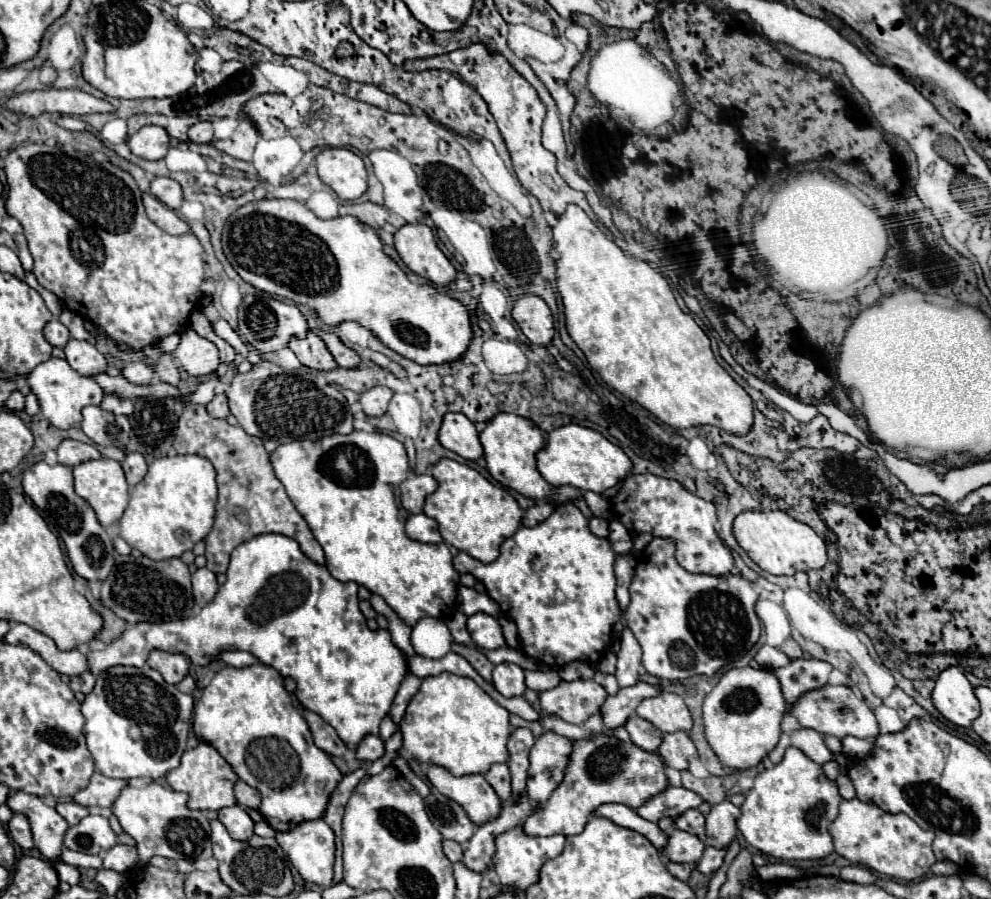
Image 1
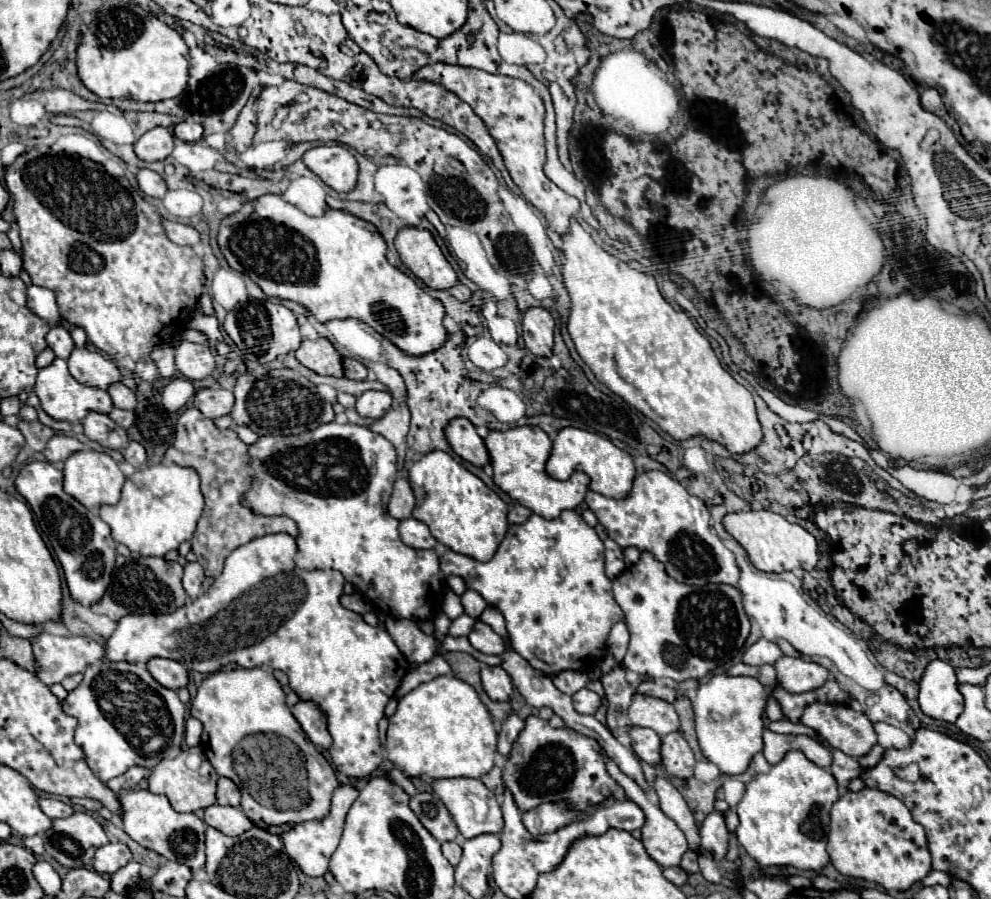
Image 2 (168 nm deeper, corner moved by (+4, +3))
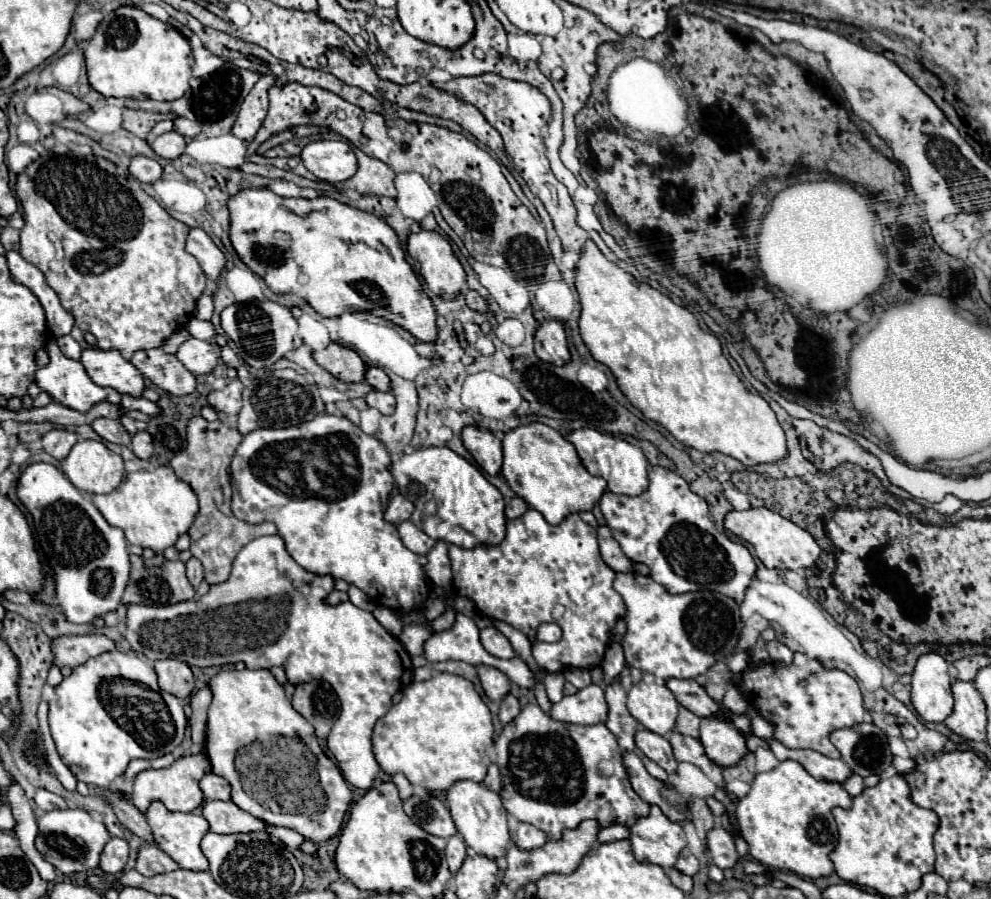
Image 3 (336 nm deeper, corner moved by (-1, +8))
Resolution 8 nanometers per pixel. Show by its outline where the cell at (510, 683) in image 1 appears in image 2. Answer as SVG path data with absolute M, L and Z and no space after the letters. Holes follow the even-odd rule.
M482 666L482 684L486 694L492 700L504 702L510 700L512 692L514 692L514 684L510 682L510 674L506 674L506 670L502 670L502 666Z

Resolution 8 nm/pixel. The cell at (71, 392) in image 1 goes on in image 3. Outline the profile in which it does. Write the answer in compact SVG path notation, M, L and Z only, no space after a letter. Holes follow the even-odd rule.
M49 339L49 343L45 345L45 351L47 351L47 355L49 355L49 363L47 363L45 367L37 369L37 373L35 373L35 383L39 385L41 391L47 391L53 401L57 401L57 403L61 403L61 405L65 405L65 407L69 407L69 409L75 409L75 411L79 411L79 413L89 411L93 405L97 405L97 403L101 403L101 401L109 401L109 403L119 403L119 401L121 401L121 395L119 395L115 389L95 385L95 383L91 381L91 377L85 373L83 365L81 365L79 361L67 359L67 357L59 351L55 339Z

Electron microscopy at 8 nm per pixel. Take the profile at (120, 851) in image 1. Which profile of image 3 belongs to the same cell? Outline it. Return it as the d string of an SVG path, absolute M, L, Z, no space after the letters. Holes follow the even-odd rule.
M111 837L101 853L101 869L109 875L119 875L129 859L129 845L125 839Z

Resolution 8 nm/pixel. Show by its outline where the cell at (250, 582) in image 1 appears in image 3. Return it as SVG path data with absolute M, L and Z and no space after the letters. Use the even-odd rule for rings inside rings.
M273 535L273 537L259 537L255 541L251 541L249 545L245 545L239 555L235 557L235 563L233 563L233 571L231 571L231 577L221 583L221 585L213 585L203 597L199 597L197 601L183 601L183 603L175 603L175 605L165 605L165 607L151 607L151 605L131 605L129 611L127 611L127 631L125 631L125 639L127 643L131 645L131 649L135 653L143 653L145 657L149 659L171 659L175 657L177 661L183 661L187 665L195 665L195 667L211 667L211 665L229 665L229 663L237 663L237 661L243 661L247 665L247 669L269 669L273 665L277 667L283 667L285 673L287 673L287 679L289 683L297 685L297 683L305 683L305 681L313 681L313 679L323 679L327 683L331 683L331 687L335 689L335 693L339 695L341 699L341 705L343 705L343 719L337 721L337 727L331 729L331 733L327 735L327 747L331 751L331 755L337 759L345 779L359 787L359 789L371 789L373 785L373 779L375 775L379 773L379 765L375 761L375 755L373 755L373 745L371 745L371 733L373 733L373 725L379 717L383 717L389 707L393 705L393 695L397 691L401 691L405 685L409 685L413 681L413 665L411 665L411 657L407 655L405 647L401 645L399 639L395 639L393 635L389 635L385 631L385 627L381 627L381 623L373 617L373 613L369 611L363 611L351 603L339 603L339 605L327 605L323 599L327 597L327 593L333 589L333 577L325 575L325 577L319 577L319 575L313 575L313 573L307 573L303 571L299 565L295 569L295 561L293 557L287 553L285 549L285 543L279 535ZM297 571L297 589L293 587L293 583L289 581L289 575L295 575Z

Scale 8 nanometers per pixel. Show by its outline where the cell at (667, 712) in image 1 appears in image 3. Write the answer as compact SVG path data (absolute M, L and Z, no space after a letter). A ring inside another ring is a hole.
M635 683L627 693L629 713L645 725L645 729L665 735L675 727L679 703L665 683Z

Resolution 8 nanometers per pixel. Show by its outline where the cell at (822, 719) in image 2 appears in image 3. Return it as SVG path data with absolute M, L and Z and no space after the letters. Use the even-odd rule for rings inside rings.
M873 723L833 731L831 743L839 749L849 769L861 777L881 775L893 761L885 733Z

